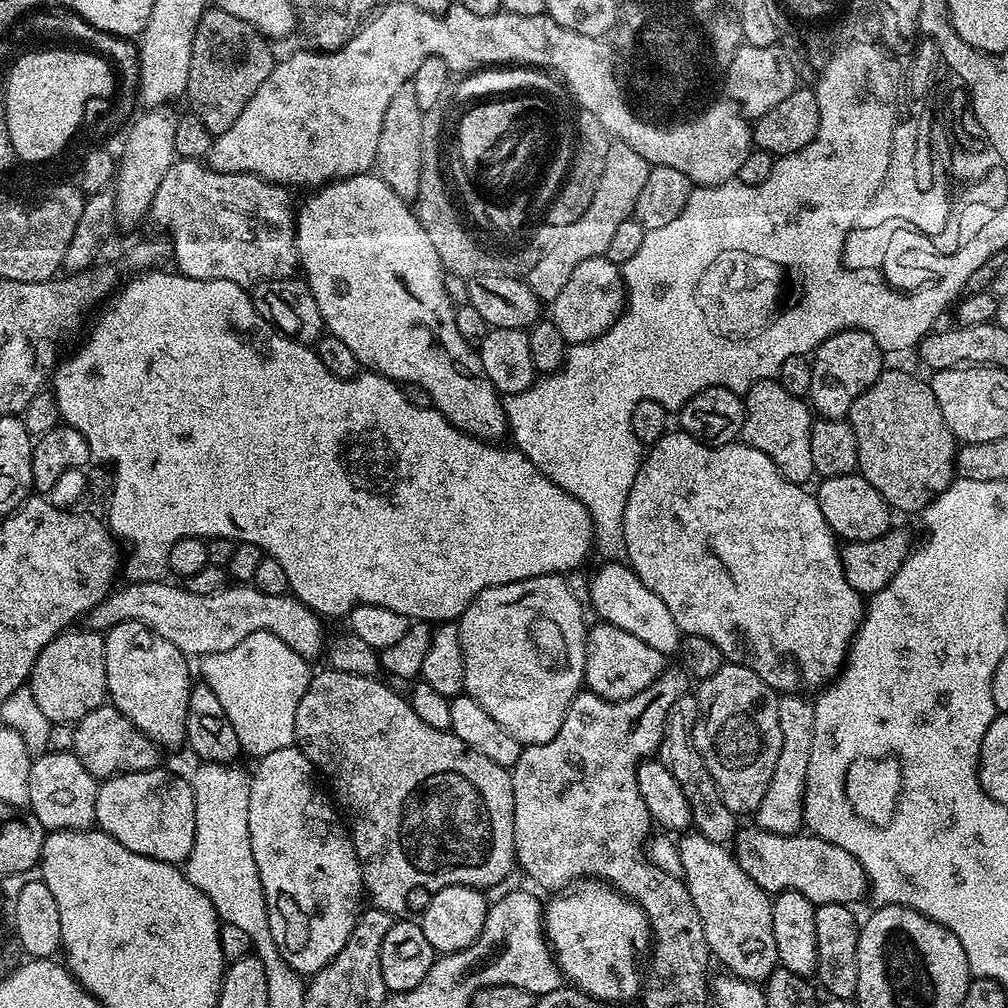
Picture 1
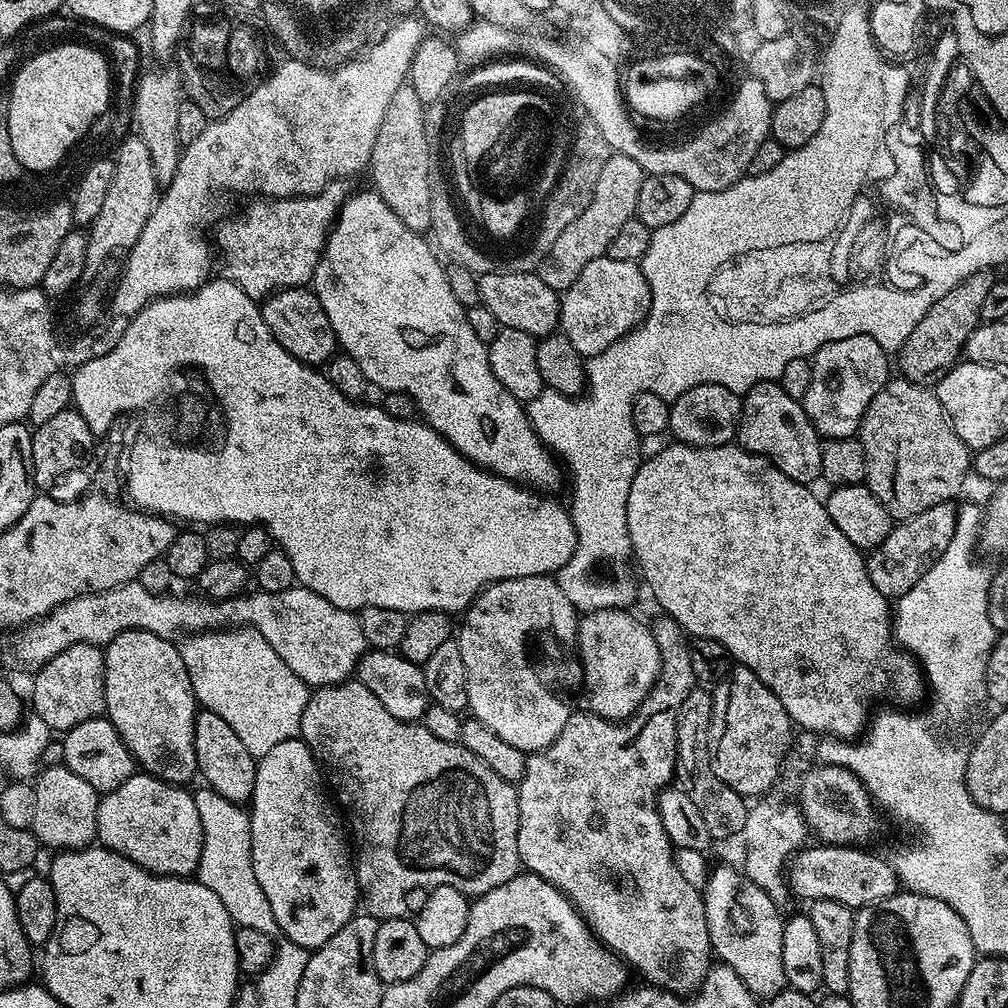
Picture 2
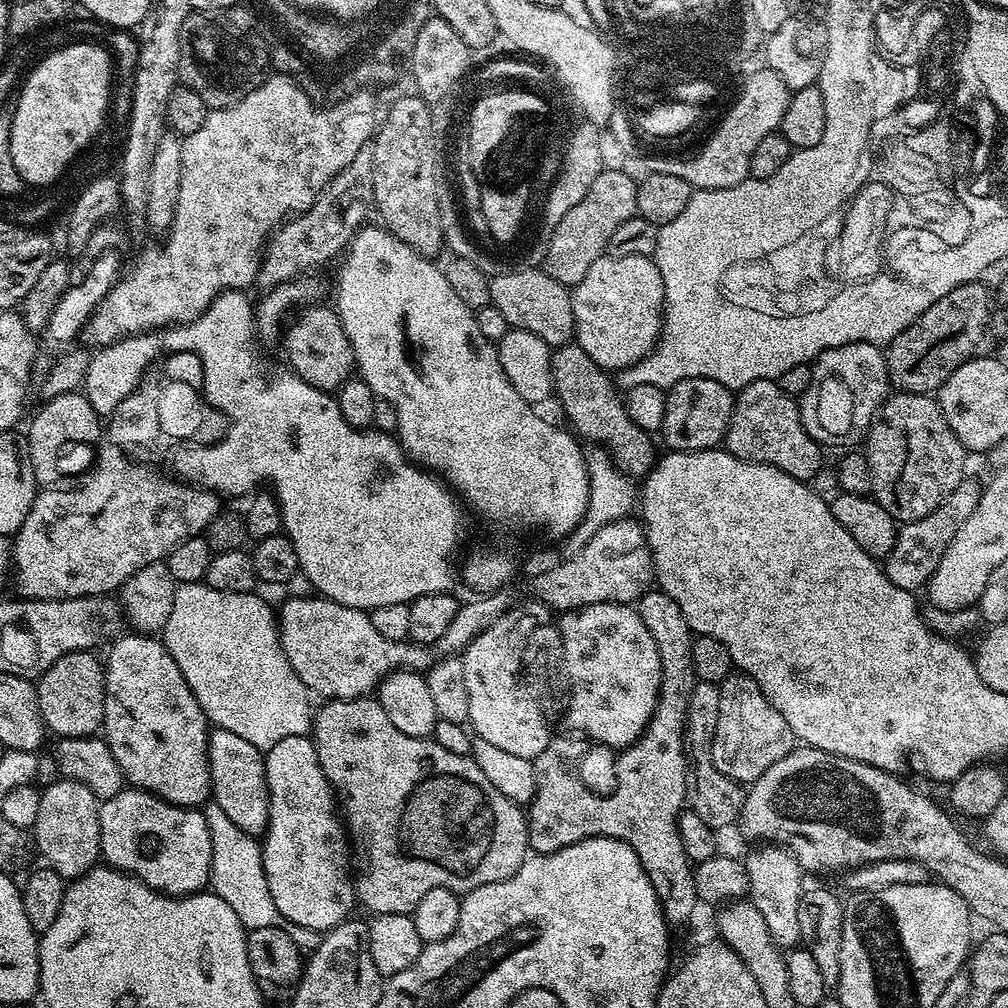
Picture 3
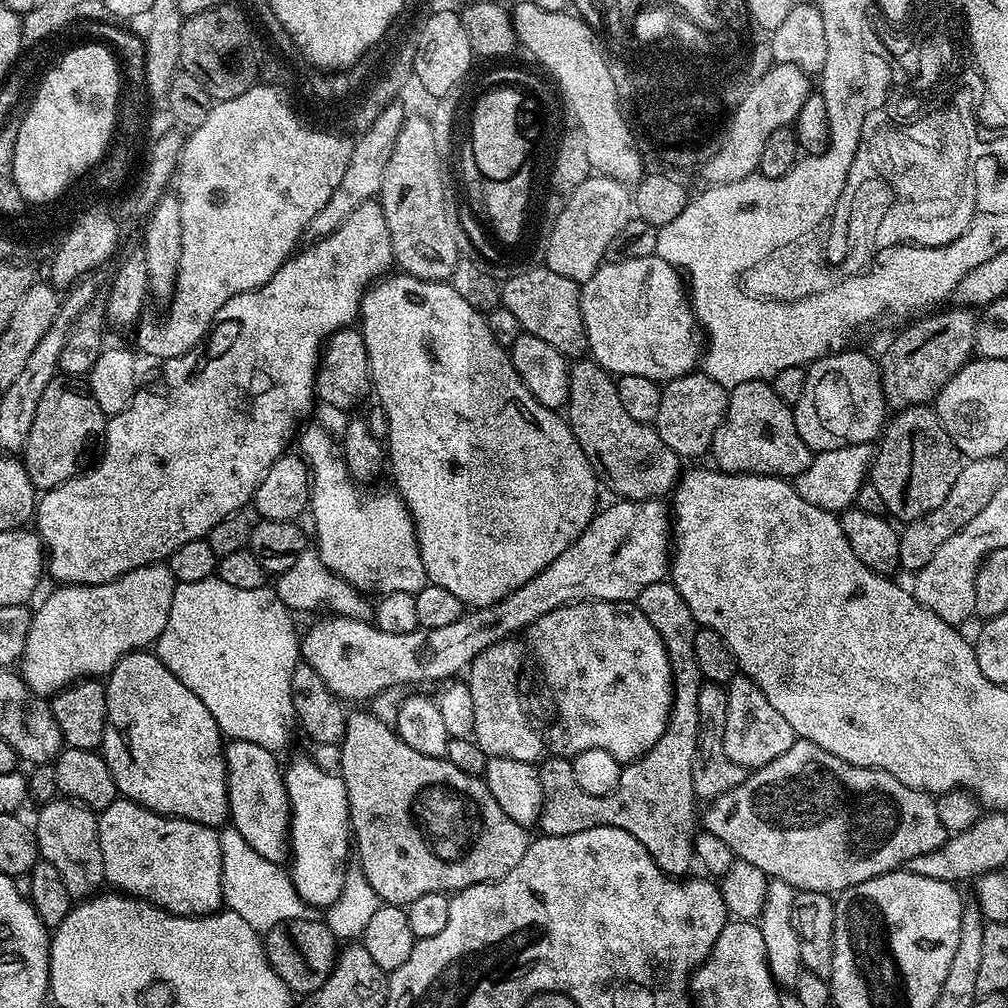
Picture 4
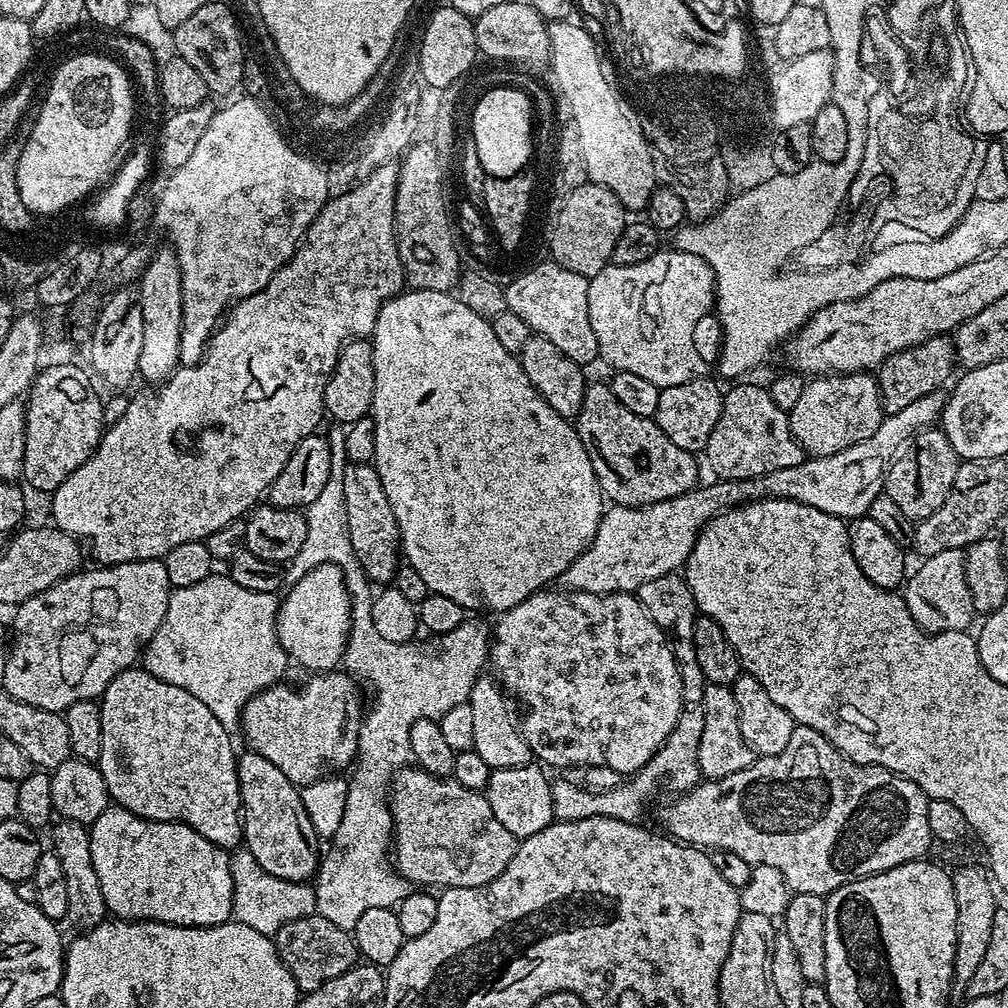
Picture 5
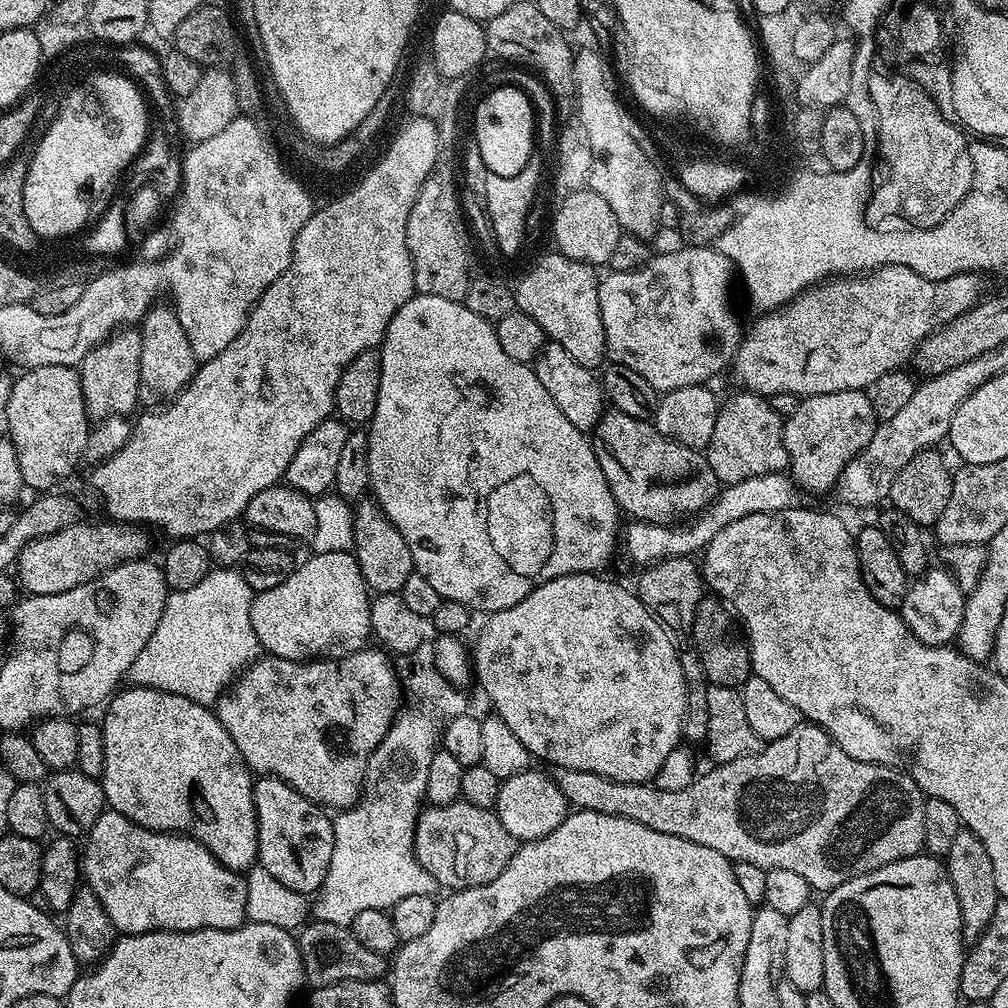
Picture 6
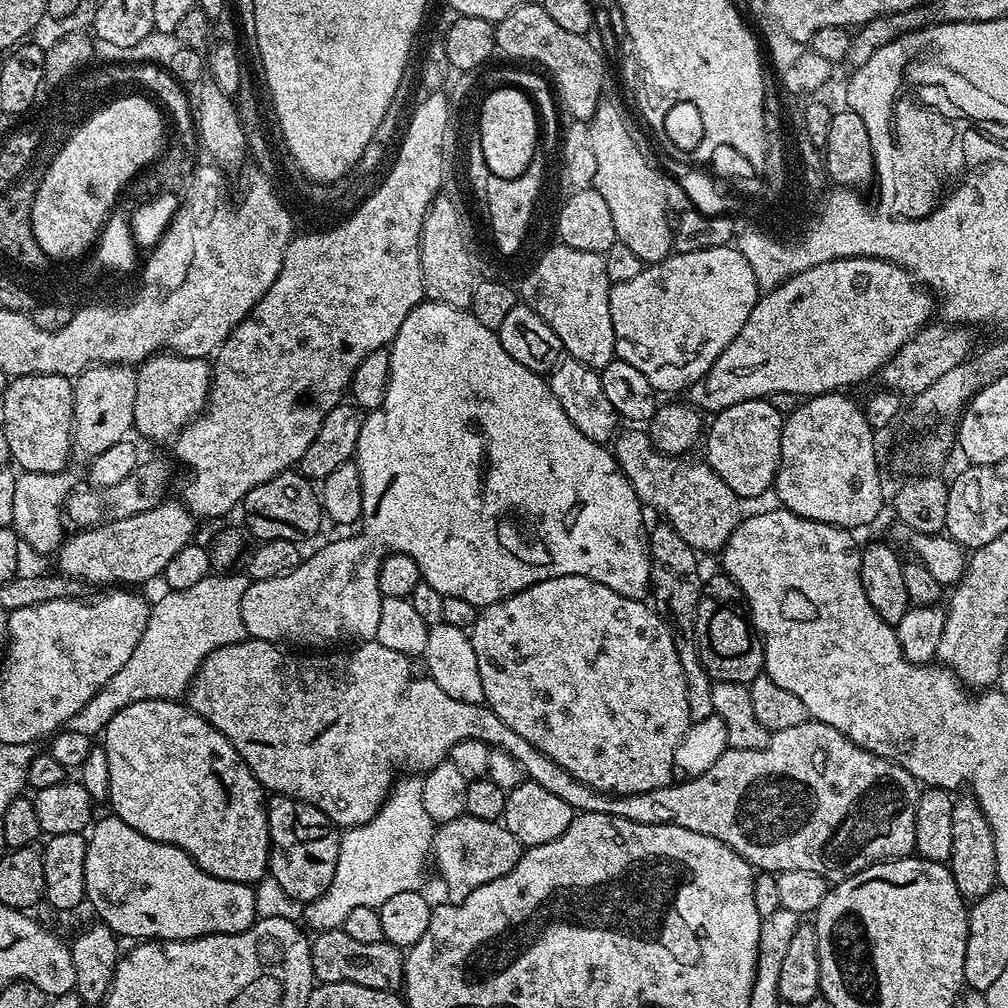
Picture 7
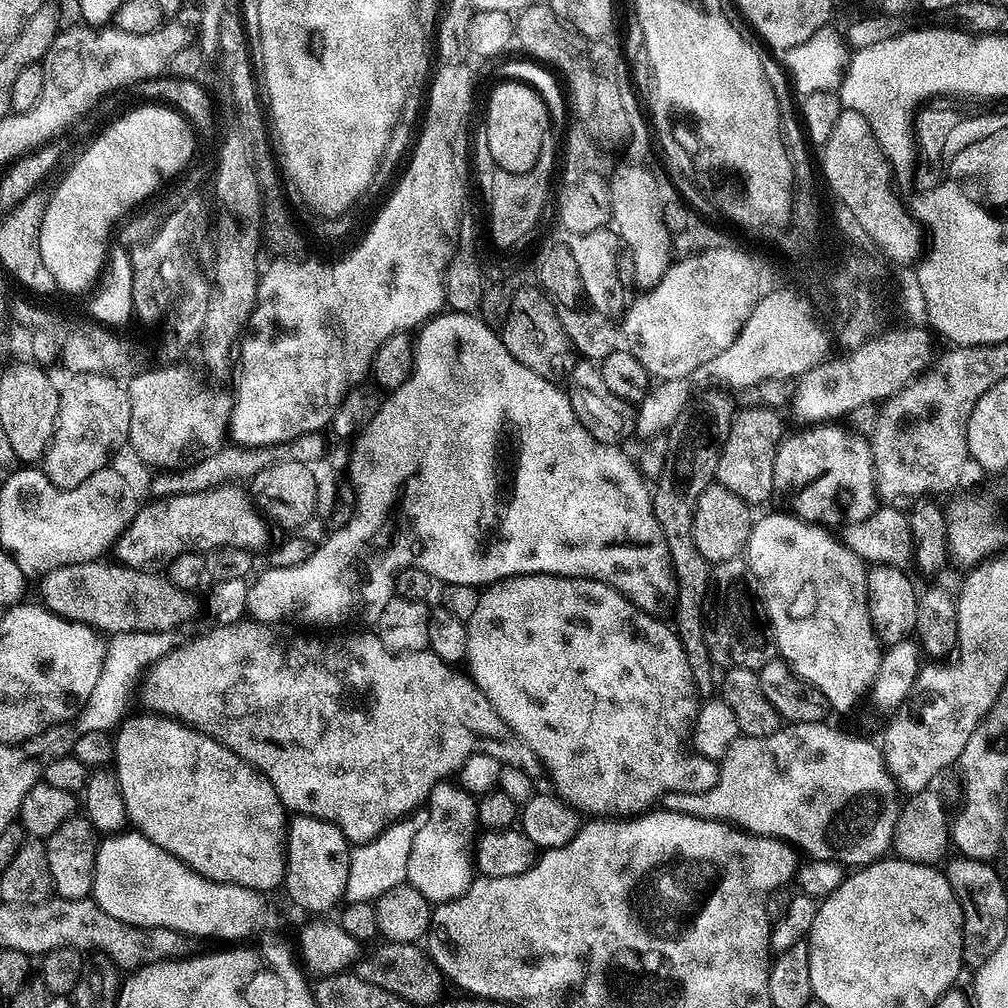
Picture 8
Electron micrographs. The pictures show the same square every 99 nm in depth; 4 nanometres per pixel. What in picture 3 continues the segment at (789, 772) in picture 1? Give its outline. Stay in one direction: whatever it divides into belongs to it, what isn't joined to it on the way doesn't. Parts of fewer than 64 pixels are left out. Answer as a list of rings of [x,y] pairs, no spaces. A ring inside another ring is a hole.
[[[764,842],[753,848],[756,849],[749,856],[746,856],[750,903],[756,907],[758,914],[762,914],[762,918],[770,930],[770,938],[774,938],[774,942],[780,949],[791,950],[801,943],[802,929],[798,926],[798,902],[802,902],[802,894],[806,887],[805,873],[796,860],[795,854],[779,844]]]

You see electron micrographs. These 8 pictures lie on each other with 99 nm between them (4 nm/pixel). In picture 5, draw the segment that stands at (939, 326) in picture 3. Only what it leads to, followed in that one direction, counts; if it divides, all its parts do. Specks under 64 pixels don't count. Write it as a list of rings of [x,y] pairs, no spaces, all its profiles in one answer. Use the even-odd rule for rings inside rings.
[[[932,336],[918,346],[898,351],[883,361],[876,377],[880,394],[880,409],[885,414],[896,414],[911,402],[939,391],[955,366],[955,345],[949,337]]]

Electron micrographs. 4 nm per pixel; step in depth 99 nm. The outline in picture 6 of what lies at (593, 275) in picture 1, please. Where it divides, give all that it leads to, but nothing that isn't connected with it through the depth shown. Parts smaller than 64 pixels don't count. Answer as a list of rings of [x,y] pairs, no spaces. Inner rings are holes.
[[[680,246],[677,252],[664,252],[653,255],[652,259],[646,262],[638,270],[629,272],[609,271],[600,282],[598,290],[598,306],[602,310],[602,326],[606,334],[606,356],[611,363],[630,366],[630,370],[635,370],[637,374],[642,374],[650,386],[654,386],[661,394],[672,394],[675,388],[687,390],[690,386],[699,384],[707,385],[706,382],[711,376],[716,376],[720,371],[727,369],[731,365],[736,351],[740,349],[742,339],[742,327],[740,320],[736,317],[736,312],[732,309],[732,280],[734,284],[734,269],[730,258],[726,258],[714,246]]]

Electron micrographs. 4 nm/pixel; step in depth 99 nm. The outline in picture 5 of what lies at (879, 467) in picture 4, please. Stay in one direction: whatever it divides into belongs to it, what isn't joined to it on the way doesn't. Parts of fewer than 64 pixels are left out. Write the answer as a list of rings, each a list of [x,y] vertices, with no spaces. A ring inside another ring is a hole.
[[[936,426],[925,428],[924,431],[918,432],[912,437],[907,447],[888,467],[884,477],[884,492],[890,498],[894,498],[894,503],[902,510],[902,514],[906,514],[906,518],[910,518],[914,522],[925,520],[930,518],[930,514],[934,514],[940,509],[942,502],[946,502],[946,498],[954,486],[954,474],[958,474],[961,463],[960,457],[956,455],[954,446],[950,446],[943,430]]]

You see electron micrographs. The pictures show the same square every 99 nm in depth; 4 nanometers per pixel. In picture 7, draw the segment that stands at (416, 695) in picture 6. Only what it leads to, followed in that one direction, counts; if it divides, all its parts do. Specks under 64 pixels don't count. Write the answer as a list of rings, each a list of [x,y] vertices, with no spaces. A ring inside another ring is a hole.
[[[404,774],[392,785],[388,799],[370,818],[370,822],[347,829],[340,837],[338,850],[338,866],[334,866],[334,878],[330,886],[318,898],[304,904],[303,923],[313,933],[328,932],[332,928],[343,928],[346,917],[358,906],[370,906],[379,909],[386,898],[394,898],[394,894],[421,891],[424,884],[424,863],[429,863],[432,850],[432,834],[434,821],[426,814],[426,802],[422,802],[423,779],[416,774]]]

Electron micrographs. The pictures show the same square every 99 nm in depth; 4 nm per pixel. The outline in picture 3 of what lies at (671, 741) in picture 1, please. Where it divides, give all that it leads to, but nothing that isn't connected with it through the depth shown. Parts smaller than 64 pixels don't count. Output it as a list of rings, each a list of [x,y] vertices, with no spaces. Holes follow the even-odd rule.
[[[697,680],[694,686],[694,694],[690,694],[690,706],[688,707],[688,726],[686,729],[686,751],[691,763],[688,766],[688,794],[687,807],[706,826],[714,830],[728,828],[737,823],[740,811],[744,805],[745,789],[737,780],[726,778],[718,766],[712,764],[712,747],[714,746],[714,730],[718,730],[718,698],[720,697],[720,685],[705,680]]]

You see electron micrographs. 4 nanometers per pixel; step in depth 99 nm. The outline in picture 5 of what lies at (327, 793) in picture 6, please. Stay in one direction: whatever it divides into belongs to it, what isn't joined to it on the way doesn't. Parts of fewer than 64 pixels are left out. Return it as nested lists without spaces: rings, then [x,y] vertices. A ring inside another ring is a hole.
[[[333,670],[307,677],[301,688],[291,688],[288,682],[271,684],[262,690],[250,702],[246,702],[244,713],[240,715],[240,728],[244,740],[251,751],[262,754],[262,758],[274,762],[286,778],[297,786],[313,784],[320,777],[329,775],[333,770],[344,770],[355,761],[360,747],[360,725],[364,722],[366,700],[360,697],[361,685],[347,671]]]

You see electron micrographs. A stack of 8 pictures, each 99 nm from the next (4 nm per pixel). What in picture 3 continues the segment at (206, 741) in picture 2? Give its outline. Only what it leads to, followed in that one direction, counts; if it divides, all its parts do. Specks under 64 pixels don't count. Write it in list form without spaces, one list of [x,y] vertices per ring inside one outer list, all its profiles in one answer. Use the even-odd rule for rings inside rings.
[[[213,727],[208,734],[208,769],[212,779],[211,799],[222,811],[234,821],[238,830],[246,830],[246,834],[260,838],[268,831],[268,815],[270,814],[270,798],[266,782],[265,753],[261,749],[250,746],[246,738],[238,738],[238,734],[230,734],[230,730]]]

